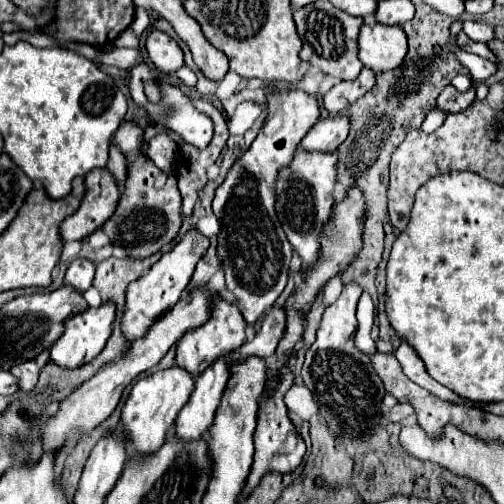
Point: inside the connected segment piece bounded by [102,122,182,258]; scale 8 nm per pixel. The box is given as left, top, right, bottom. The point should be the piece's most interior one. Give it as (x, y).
(149, 215)

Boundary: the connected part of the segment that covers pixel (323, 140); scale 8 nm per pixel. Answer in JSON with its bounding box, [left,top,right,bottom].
[300,116,350,152]

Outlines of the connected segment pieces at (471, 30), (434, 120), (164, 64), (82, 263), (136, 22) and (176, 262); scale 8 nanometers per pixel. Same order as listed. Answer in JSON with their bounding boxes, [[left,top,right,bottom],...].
[[464,20,494,42],[420,108,446,132],[146,28,184,74],[64,258,96,292],[131,8,150,36],[122,230,208,344]]

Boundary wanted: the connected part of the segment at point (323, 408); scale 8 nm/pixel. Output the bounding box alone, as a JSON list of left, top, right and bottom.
[300,282,386,440]

